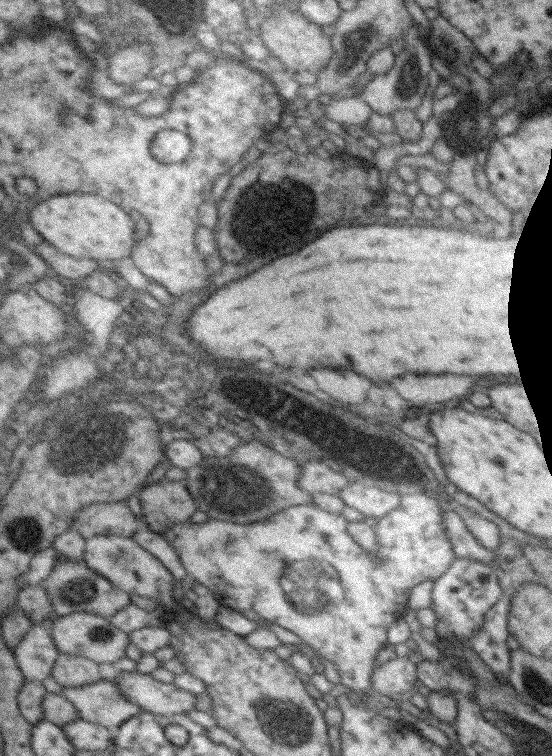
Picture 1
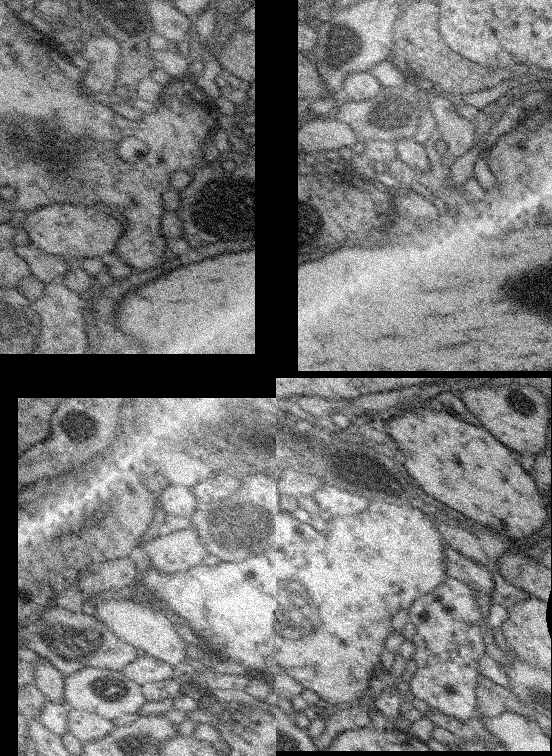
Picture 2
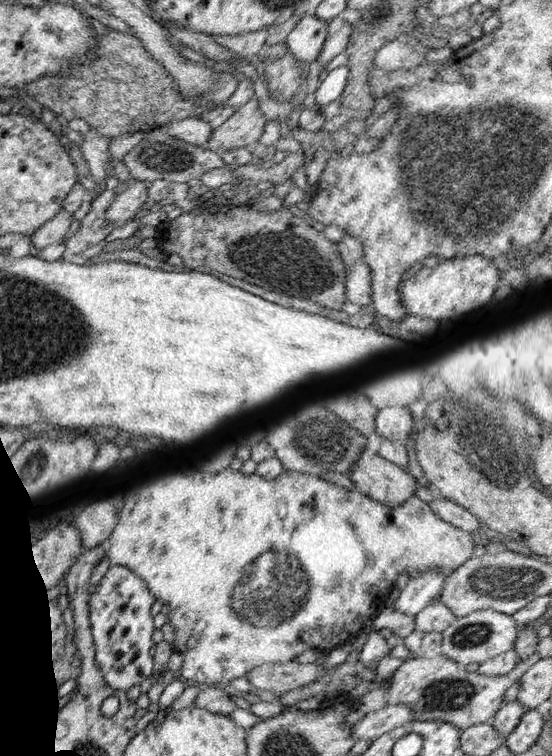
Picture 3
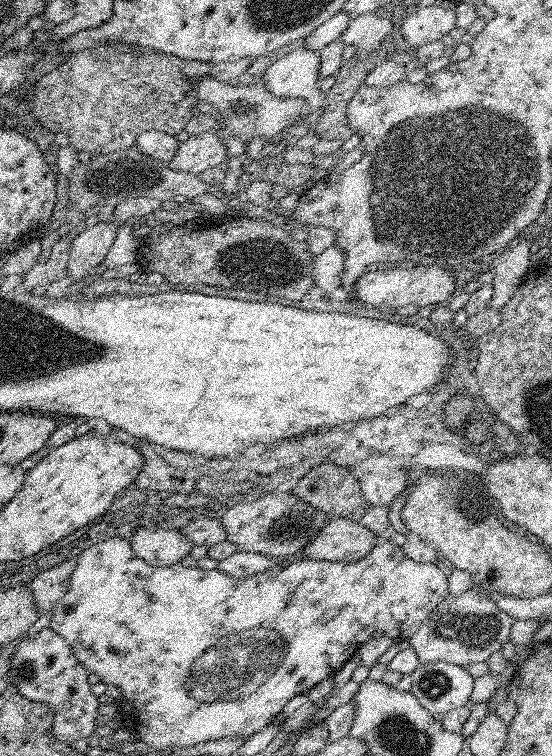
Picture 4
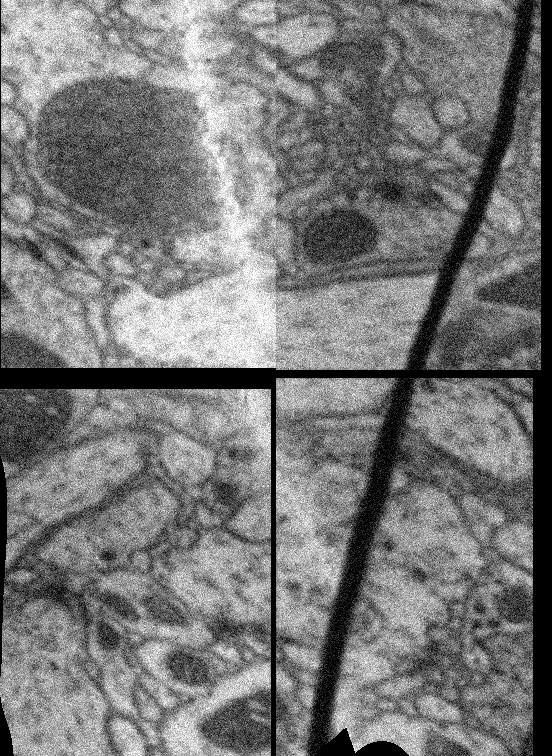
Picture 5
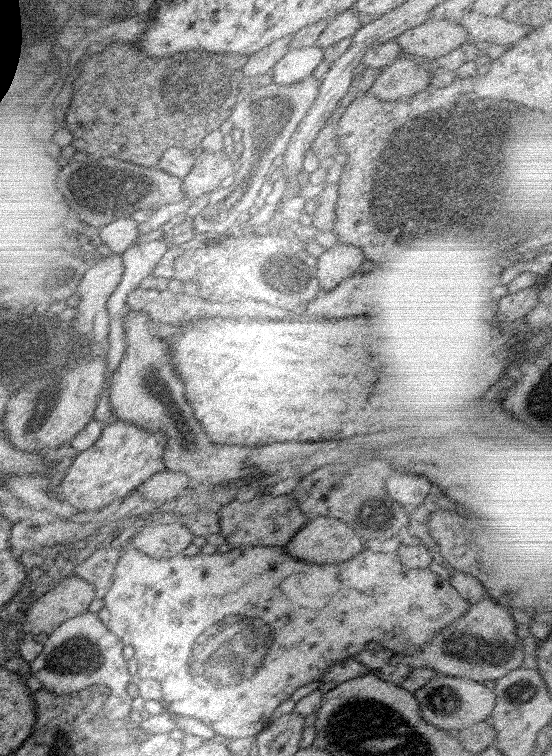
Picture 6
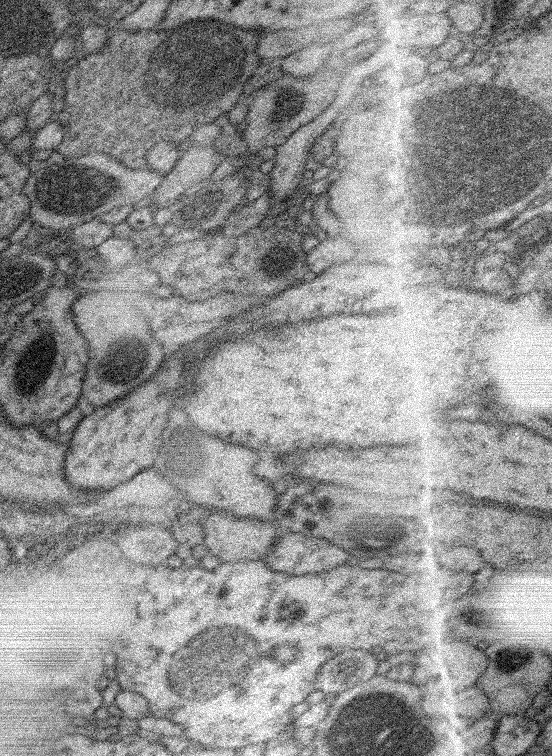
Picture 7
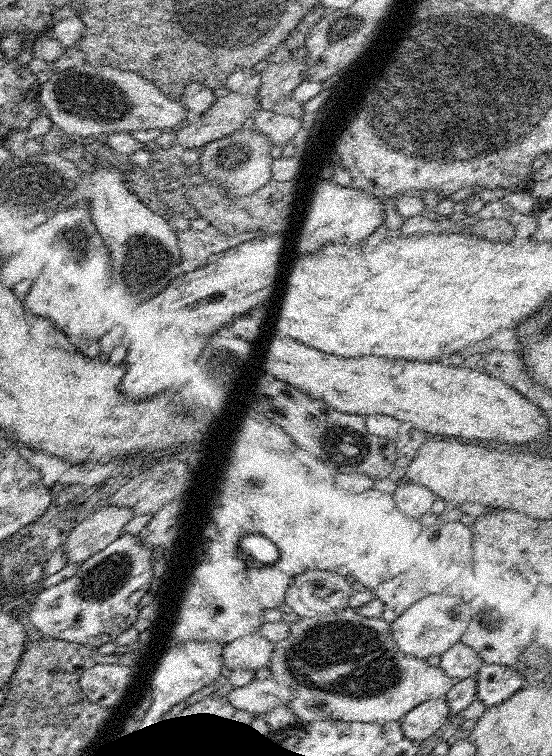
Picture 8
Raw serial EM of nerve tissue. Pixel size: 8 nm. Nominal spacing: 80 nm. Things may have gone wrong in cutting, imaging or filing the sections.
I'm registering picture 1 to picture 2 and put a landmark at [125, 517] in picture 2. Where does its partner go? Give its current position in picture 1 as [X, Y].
[121, 462]

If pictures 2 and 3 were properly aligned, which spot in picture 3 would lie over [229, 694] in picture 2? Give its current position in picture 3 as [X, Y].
[346, 662]

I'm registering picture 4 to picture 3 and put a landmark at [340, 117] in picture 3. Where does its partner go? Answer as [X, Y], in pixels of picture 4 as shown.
[319, 140]

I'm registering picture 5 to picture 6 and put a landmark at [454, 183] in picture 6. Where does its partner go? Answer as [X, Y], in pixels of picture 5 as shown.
[153, 156]

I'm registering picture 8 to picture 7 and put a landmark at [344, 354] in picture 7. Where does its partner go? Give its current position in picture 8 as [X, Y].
[326, 274]

